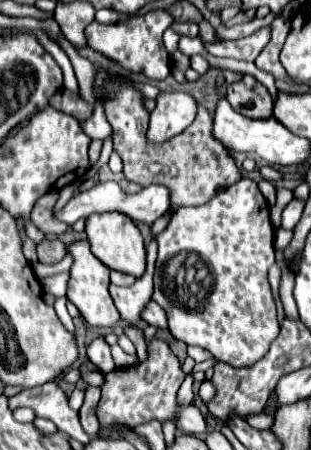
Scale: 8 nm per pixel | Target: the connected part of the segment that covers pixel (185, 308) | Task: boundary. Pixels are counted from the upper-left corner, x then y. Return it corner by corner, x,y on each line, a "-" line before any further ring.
242,178
240,182
228,186
224,192
220,192
216,198
212,198
208,204
204,206
192,206
192,208
178,208
172,216
170,222
166,226
164,232
160,232
158,236
158,260
156,260
156,272
154,272
154,302
158,302
168,316
168,328
172,332
172,336
176,340
182,340
186,344
196,344
206,348
208,352
212,352
212,356
220,362
226,362
230,366
250,366
254,362
258,362
262,358
262,354
268,352
272,340
278,336
280,326
276,320
276,304
270,292
270,284
268,284
268,268
276,262
274,258
274,228
270,224
270,210
268,210
268,202
262,196
262,192
258,190
254,180

